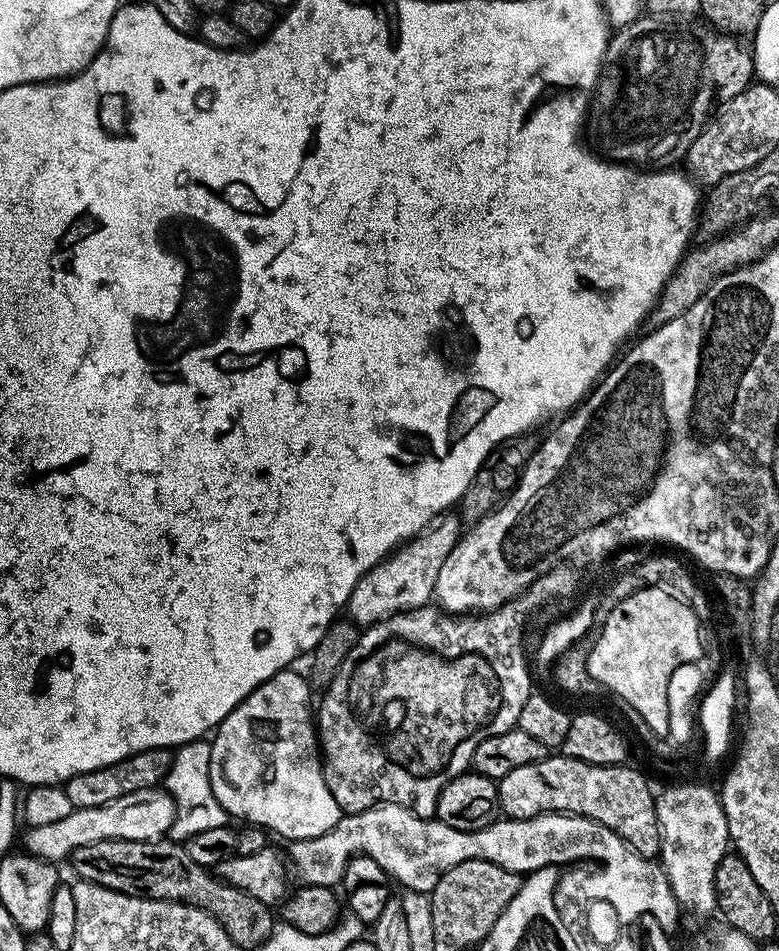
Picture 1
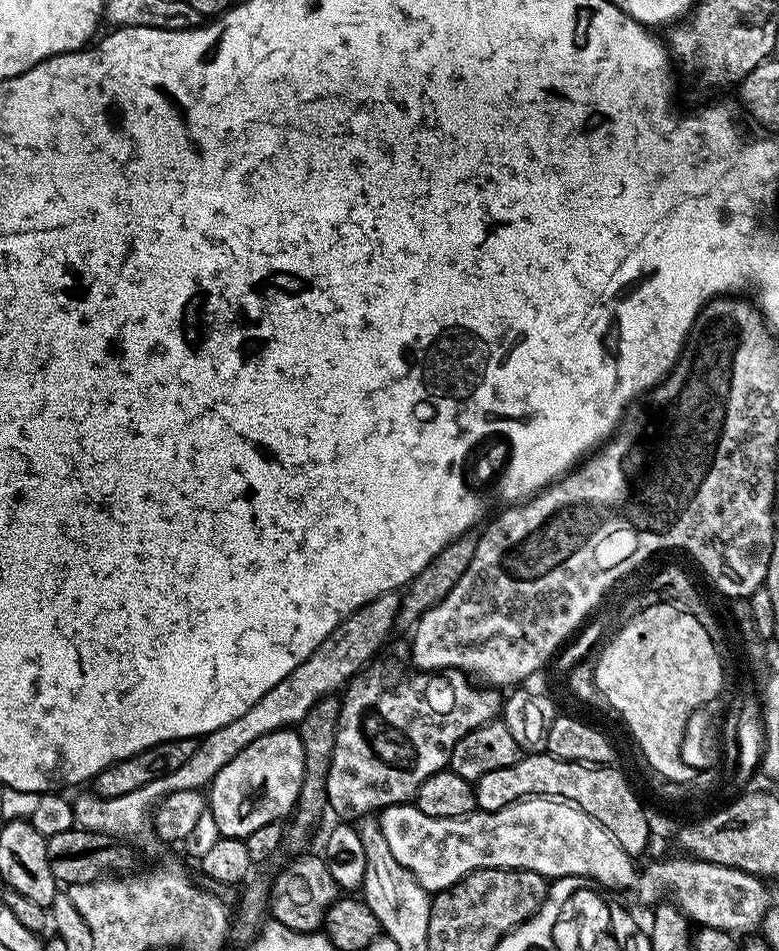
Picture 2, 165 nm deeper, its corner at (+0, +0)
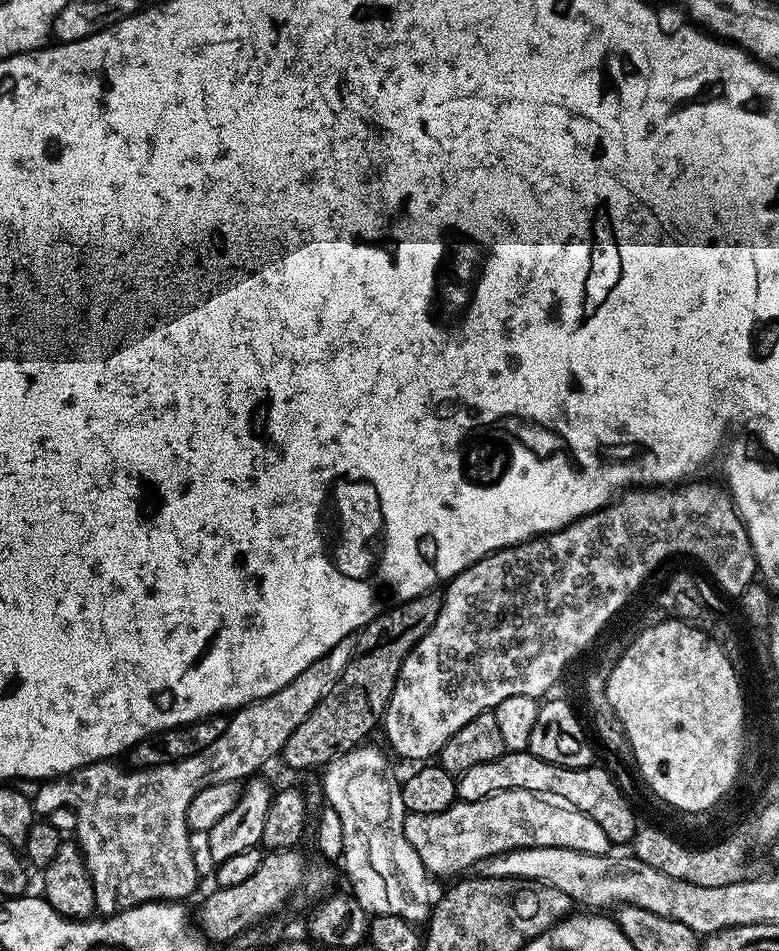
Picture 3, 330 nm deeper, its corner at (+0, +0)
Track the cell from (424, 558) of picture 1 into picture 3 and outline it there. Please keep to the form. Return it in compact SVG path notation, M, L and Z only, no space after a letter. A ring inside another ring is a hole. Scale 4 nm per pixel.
M351 639L338 642L318 662L306 666L298 678L291 680L282 690L270 694L253 704L235 709L231 713L222 738L217 738L206 750L186 758L182 762L174 762L157 768L137 768L129 770L119 768L112 760L100 760L96 764L83 764L64 776L53 776L51 780L41 783L32 796L32 806L37 813L47 814L59 808L71 808L76 813L75 839L84 853L84 861L88 873L92 875L96 911L104 916L115 916L125 908L133 908L139 904L149 904L152 900L161 902L184 902L196 888L196 879L202 875L201 869L194 866L191 857L191 846L188 826L188 807L194 802L194 794L211 784L234 780L243 781L252 778L271 756L279 757L284 744L302 726L306 714L334 690L338 678L342 678L342 670L352 657L354 644Z

